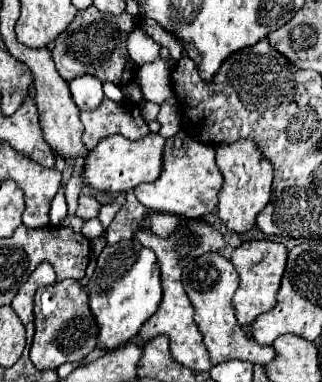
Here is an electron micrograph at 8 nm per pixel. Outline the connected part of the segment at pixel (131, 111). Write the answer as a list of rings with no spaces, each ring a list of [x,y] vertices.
[[[109,98],[95,112],[83,112],[81,122],[85,126],[85,146],[95,148],[99,140],[120,134],[130,140],[138,140],[149,134],[147,122],[141,116],[139,104],[131,100],[113,102]]]

